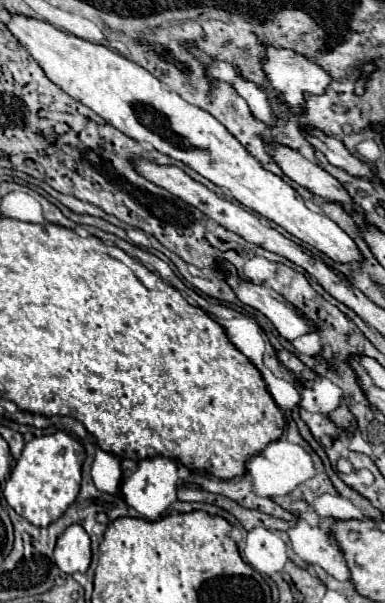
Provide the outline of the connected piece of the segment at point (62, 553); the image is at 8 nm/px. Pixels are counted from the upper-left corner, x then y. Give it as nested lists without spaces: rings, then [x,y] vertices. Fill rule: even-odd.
[[[70,525],[56,543],[54,549],[54,561],[58,569],[66,575],[70,573],[86,573],[90,565],[92,553],[90,553],[90,537],[84,531],[82,525]]]

